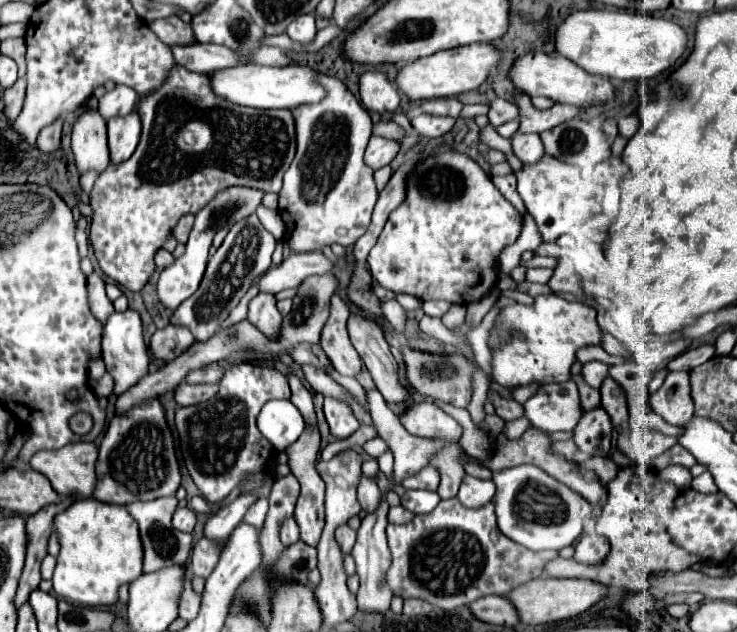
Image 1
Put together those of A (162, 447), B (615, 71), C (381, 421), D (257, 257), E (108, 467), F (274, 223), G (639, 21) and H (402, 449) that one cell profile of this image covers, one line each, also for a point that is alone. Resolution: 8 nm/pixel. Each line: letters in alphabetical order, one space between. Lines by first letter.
A E
B G
C H
D
F

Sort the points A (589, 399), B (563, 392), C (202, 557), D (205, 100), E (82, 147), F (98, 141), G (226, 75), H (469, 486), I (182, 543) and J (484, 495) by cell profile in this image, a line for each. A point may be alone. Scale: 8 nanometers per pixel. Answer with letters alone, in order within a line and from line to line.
A
B
C
D
E F
G
H J
I

